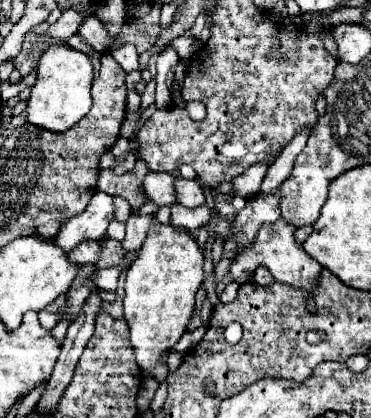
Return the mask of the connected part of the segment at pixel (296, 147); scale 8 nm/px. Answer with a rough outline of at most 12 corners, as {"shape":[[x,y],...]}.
{"shape":[[310,130],[298,132],[268,168],[262,192],[274,192],[290,176]]}

